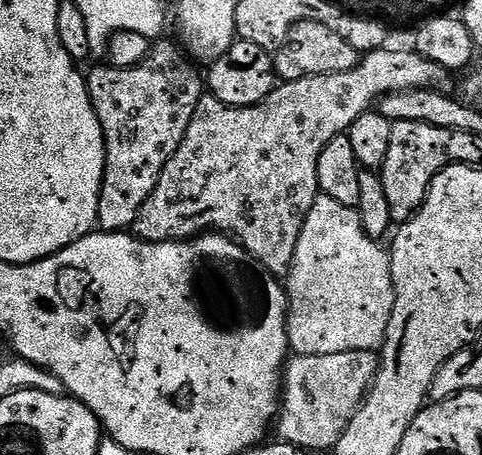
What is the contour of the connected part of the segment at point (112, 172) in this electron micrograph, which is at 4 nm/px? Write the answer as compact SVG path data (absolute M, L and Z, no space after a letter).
M177 42L154 43L139 66L104 67L87 76L89 97L105 139L105 173L99 194L97 228L103 232L124 232L132 229L139 210L143 210L143 202L151 198L159 174L163 174L163 166L179 150L187 126L191 126L195 106L206 95L207 84Z

